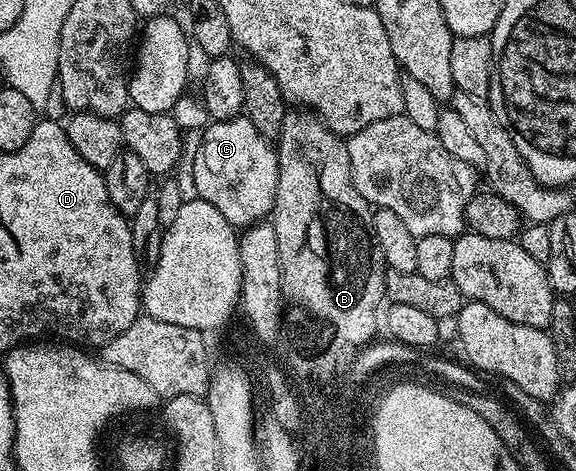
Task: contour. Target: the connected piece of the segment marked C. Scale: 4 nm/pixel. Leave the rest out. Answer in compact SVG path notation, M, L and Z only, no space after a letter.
M244 115L213 121L200 137L201 146L193 157L196 196L211 203L233 226L264 222L272 214L277 190L277 150L270 138L264 137Z

